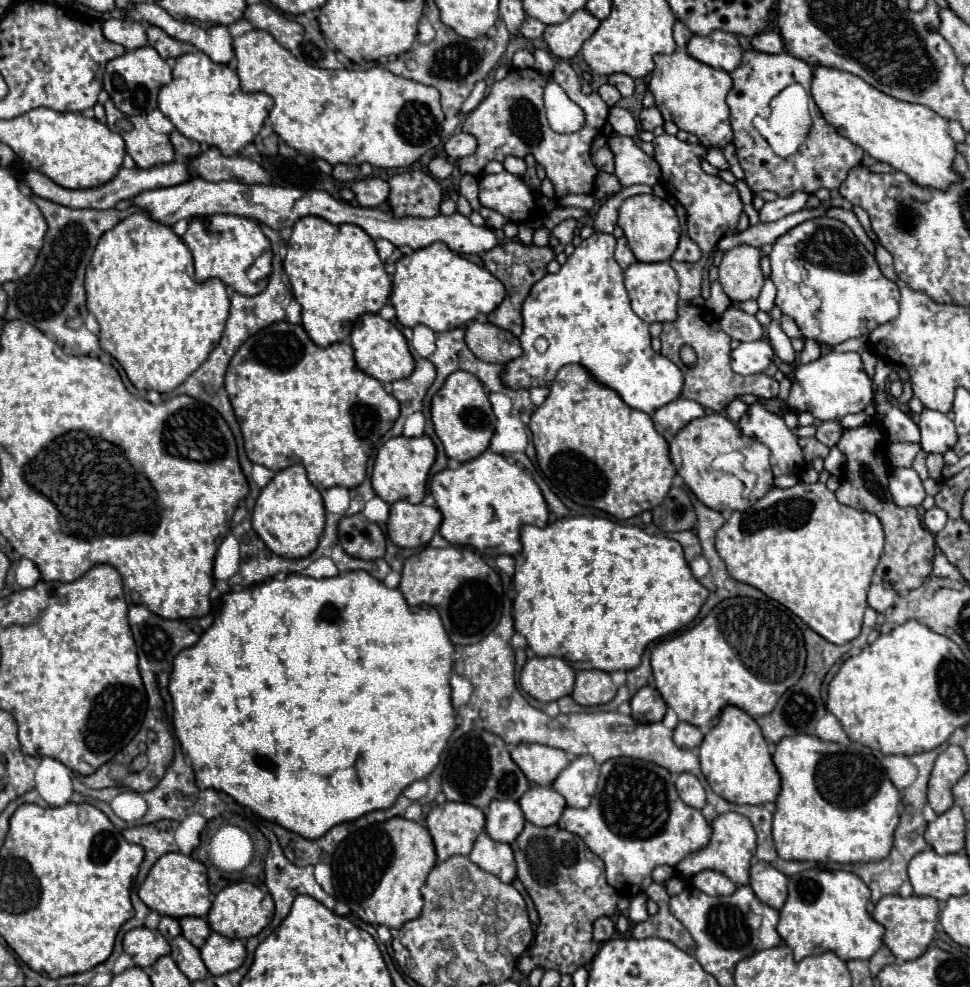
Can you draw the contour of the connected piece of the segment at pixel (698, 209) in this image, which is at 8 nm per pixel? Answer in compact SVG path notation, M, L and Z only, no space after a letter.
M665 132L653 140L653 146L655 146L655 160L659 162L661 174L663 174L661 182L663 182L665 190L671 190L671 194L675 194L675 198L687 210L687 234L695 244L699 244L701 254L703 254L701 260L695 264L681 264L677 260L669 260L669 264L673 266L673 270L677 272L679 282L681 282L679 298L683 302L689 302L691 298L699 296L699 292L701 292L701 272L709 260L713 246L725 234L737 232L739 216L743 214L743 202L741 202L739 190L733 184L725 182L719 176L711 176L711 174L703 172L703 168L699 164L701 152L705 152L703 146L681 142L677 136L669 136Z

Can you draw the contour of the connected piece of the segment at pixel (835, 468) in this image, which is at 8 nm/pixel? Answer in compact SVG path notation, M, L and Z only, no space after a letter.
M833 448L825 458L825 470L829 470L831 475L841 476L843 468L845 468L845 457L837 448Z

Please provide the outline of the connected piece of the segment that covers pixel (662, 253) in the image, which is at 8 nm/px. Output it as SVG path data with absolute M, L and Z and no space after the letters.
M639 194L639 196L627 198L619 208L619 224L617 226L623 230L625 238L629 240L629 246L639 262L669 260L677 248L677 240L681 234L681 226L679 226L673 206L655 194Z

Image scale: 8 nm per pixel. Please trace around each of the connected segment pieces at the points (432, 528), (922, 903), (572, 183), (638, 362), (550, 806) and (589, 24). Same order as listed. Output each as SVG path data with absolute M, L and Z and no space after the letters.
M399 500L391 504L387 520L387 536L399 548L423 548L439 530L441 512L425 504Z
M883 896L875 904L875 910L871 916L875 922L879 922L885 928L883 942L893 952L893 956L899 960L915 960L927 950L927 946L933 940L935 926L937 926L937 914L939 914L939 904L937 900L929 896L909 896L909 898Z
M567 62L555 64L553 78L563 90L575 90L575 94L571 94L571 100L575 100L577 106L583 110L585 126L573 134L553 132L549 128L545 106L543 106L543 88L547 84L545 76L533 68L525 68L525 70L513 68L503 80L493 82L489 94L481 100L481 104L467 114L463 122L463 130L473 134L479 146L473 156L467 156L459 162L461 172L479 174L483 166L491 160L503 162L507 156L525 158L531 154L535 162L545 168L545 174L551 180L557 198L563 198L569 194L593 194L595 178L599 172L589 158L591 142L603 131L609 106L601 100L601 96L597 96L597 92L591 92L591 94L581 92L581 82L575 70Z
M591 234L575 252L567 258L557 274L545 274L533 284L529 296L523 302L523 334L519 336L523 356L505 364L501 382L513 390L531 390L535 386L551 386L559 368L567 364L581 364L599 384L615 390L623 402L641 412L655 412L659 406L679 398L683 376L681 370L665 356L651 348L649 324L643 322L629 304L627 290L623 286L623 268L613 258L615 238L613 234Z
M531 786L519 800L519 806L535 826L553 826L557 824L561 812L565 810L565 798L555 792L551 786Z
M583 8L571 14L571 18L561 24L549 24L545 28L543 40L555 56L573 58L581 50L583 42L593 36L599 24L601 20Z

